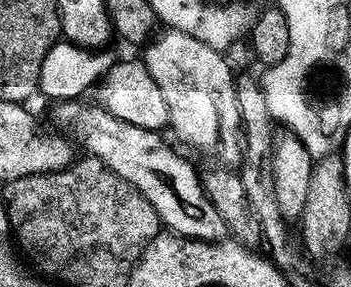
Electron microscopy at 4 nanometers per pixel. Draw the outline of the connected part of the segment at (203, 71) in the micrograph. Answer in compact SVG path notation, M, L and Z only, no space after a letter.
M170 29L163 32L142 48L141 62L153 73L153 81L157 81L157 89L165 97L170 130L175 130L189 146L216 155L220 164L238 164L244 140L235 87L237 75L232 64L223 60L224 52L214 51L188 33Z

